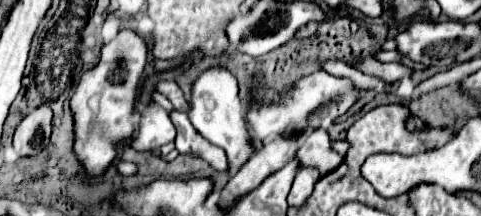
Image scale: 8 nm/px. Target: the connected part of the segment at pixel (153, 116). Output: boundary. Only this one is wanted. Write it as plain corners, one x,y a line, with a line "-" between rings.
151,104
143,112
139,112
137,122
139,122
139,132
131,142
135,150
161,148
163,144
173,142
177,136
175,126
167,116
167,110
157,104

